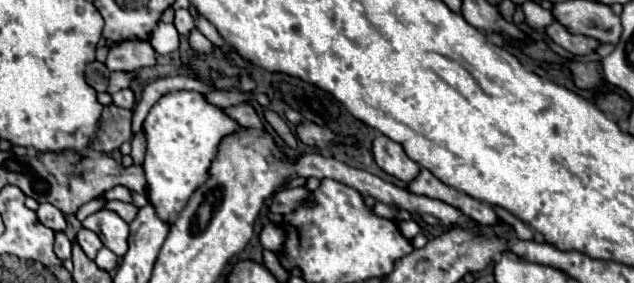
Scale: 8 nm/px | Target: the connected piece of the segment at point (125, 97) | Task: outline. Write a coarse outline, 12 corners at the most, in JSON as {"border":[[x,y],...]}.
{"border":[[131,89],[113,93],[113,103],[125,109],[135,105]]}

